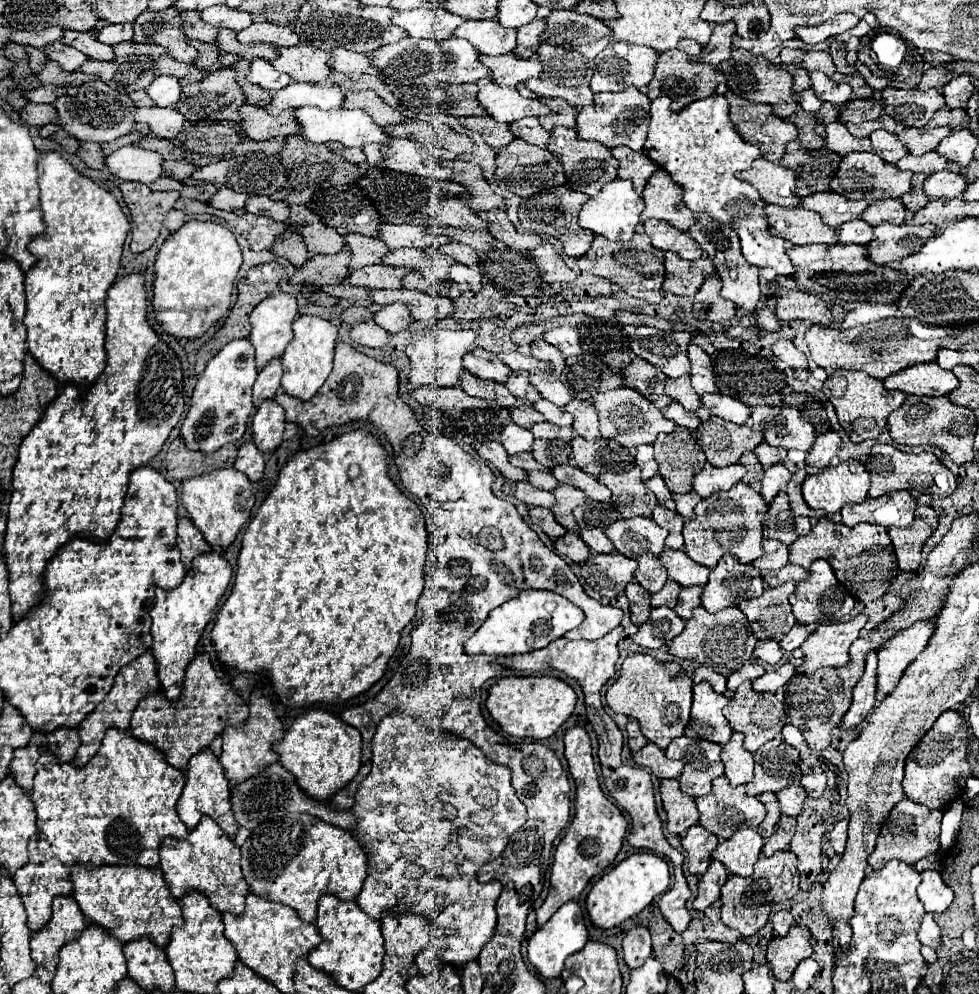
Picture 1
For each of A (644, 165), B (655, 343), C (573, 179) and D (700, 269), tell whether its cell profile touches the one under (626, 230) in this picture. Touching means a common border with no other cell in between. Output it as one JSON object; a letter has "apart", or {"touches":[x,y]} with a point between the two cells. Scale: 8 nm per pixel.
{"A":{"touches":[632,185]},"B":"apart","C":{"touches":[601,187]},"D":"apart"}

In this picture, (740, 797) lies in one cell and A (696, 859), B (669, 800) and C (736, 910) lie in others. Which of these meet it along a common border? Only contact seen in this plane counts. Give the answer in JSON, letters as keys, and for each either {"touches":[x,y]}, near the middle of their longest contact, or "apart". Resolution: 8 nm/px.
{"A":{"touches":[709,831]},"B":{"touches":[697,810]},"C":"apart"}

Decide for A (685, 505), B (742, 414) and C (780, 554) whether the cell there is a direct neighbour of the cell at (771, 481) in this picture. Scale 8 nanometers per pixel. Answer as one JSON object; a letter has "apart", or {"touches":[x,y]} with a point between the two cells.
{"A":"apart","B":"apart","C":"apart"}

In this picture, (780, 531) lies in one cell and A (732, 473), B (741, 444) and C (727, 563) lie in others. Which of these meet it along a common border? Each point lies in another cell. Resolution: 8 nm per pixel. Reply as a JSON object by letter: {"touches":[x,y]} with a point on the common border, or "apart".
{"A":"apart","B":"apart","C":"apart"}

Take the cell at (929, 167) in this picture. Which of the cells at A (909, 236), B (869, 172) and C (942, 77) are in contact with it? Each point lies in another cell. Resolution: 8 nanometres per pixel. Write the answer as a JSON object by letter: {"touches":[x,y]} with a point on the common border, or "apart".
{"A":"apart","B":{"touches":[902,170]},"C":"apart"}

